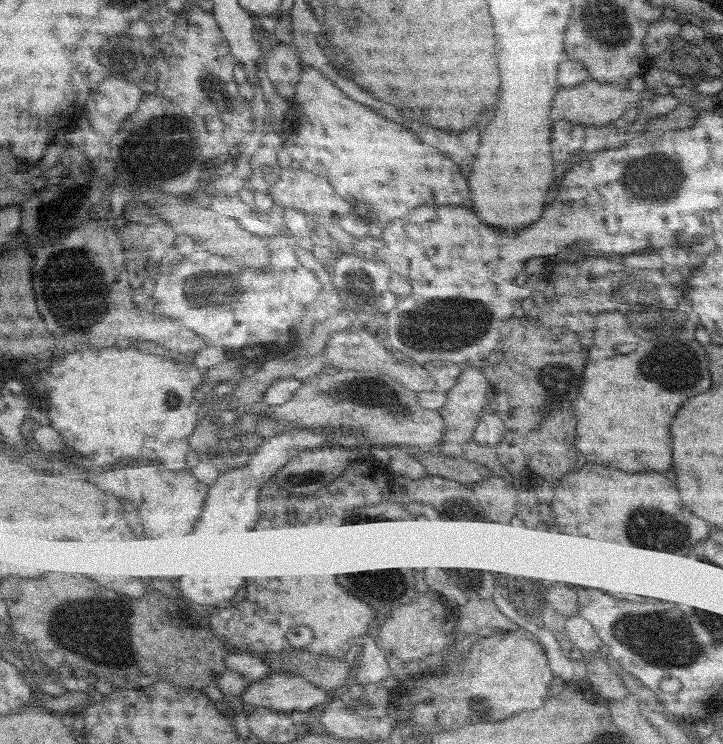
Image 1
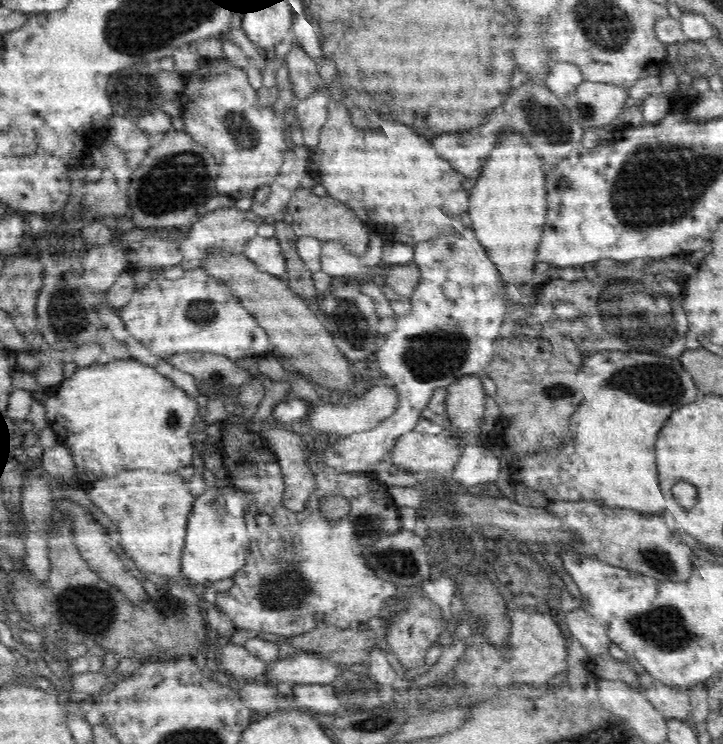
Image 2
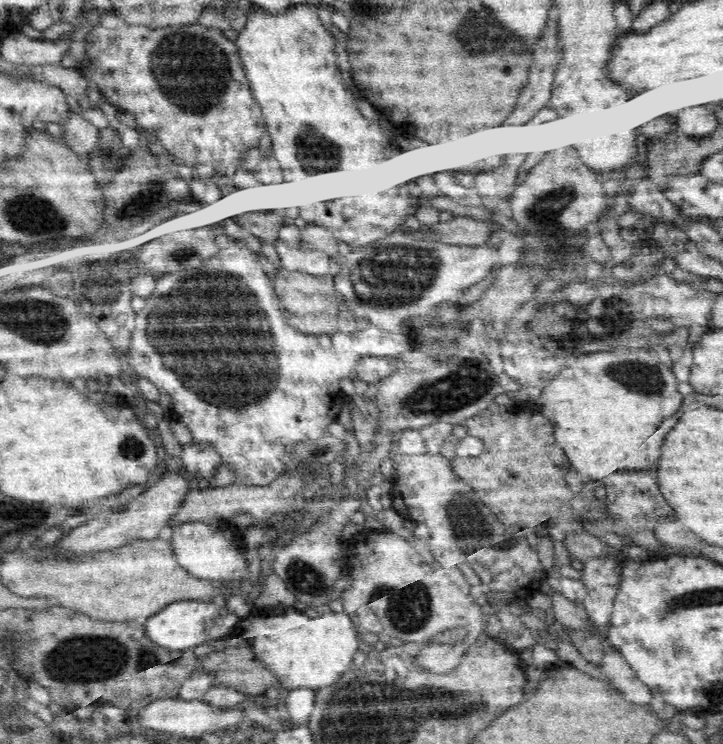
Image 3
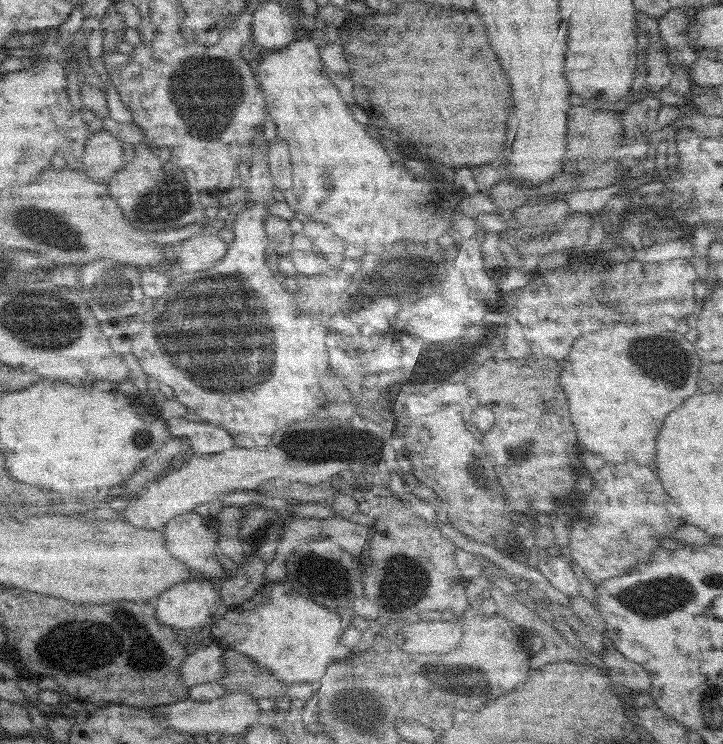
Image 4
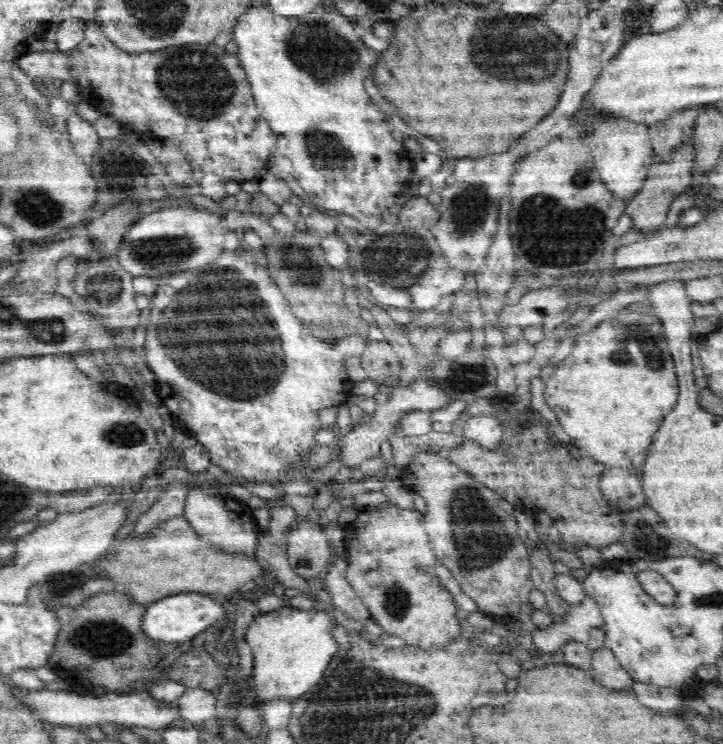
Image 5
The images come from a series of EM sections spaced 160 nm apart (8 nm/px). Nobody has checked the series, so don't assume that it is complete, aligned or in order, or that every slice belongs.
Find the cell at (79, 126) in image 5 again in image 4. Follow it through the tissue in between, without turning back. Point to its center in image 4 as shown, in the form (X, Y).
(104, 158)

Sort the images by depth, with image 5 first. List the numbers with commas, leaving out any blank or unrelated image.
5, 3, 4, 1, 2

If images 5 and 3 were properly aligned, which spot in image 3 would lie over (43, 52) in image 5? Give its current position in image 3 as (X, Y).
(29, 42)

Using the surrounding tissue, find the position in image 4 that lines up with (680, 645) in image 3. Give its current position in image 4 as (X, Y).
(673, 631)

